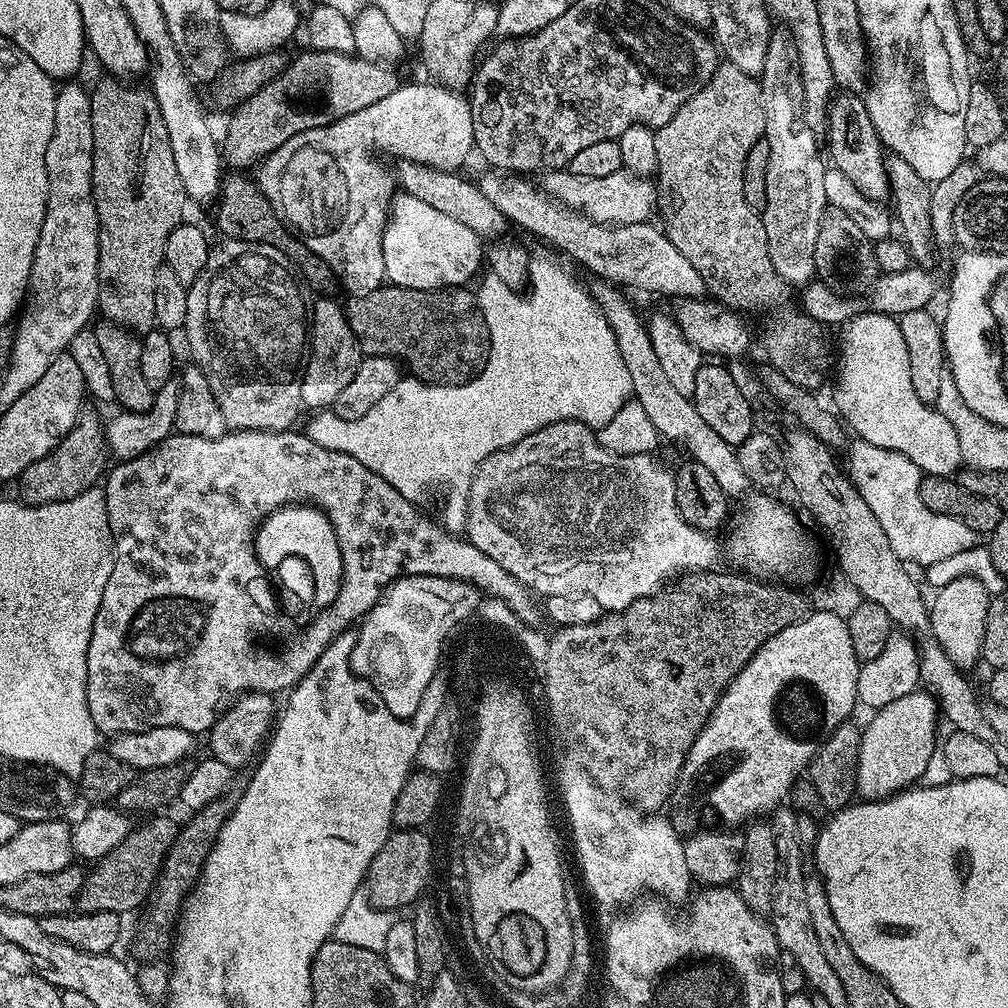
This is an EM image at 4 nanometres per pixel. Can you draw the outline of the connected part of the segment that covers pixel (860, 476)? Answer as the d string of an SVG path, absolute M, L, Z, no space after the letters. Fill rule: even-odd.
M859 438L853 441L848 448L846 476L866 506L874 510L874 518L882 522L882 530L886 530L886 538L890 538L890 546L894 546L894 554L898 554L900 560L909 565L925 566L939 562L942 558L953 557L962 550L970 550L978 544L978 534L970 530L970 526L958 522L958 518L946 518L922 506L922 473L918 466L914 466L914 462L910 462L910 458Z

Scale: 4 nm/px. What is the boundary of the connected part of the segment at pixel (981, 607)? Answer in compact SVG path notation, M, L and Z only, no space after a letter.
M960 577L958 580L954 580L954 582L950 582L944 588L939 589L935 596L937 596L936 600L934 602L932 600L929 607L930 633L946 652L952 663L962 670L968 670L968 667L974 665L976 660L979 661L982 656L985 624L991 604L991 595L975 577Z

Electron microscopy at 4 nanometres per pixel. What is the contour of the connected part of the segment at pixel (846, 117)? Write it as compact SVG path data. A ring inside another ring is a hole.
M856 94L833 95L827 106L827 126L826 156L831 167L842 170L842 174L846 174L846 178L850 178L850 182L854 182L854 186L858 186L858 190L866 194L866 198L887 201L890 193L884 165L886 150L874 130L874 122L870 122L867 103Z

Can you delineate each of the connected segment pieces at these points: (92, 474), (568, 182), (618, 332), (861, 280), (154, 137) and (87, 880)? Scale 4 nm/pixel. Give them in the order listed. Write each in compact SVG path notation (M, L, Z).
M81 411L70 434L66 434L66 438L60 440L60 444L53 452L46 454L46 458L38 458L38 462L26 466L26 470L18 478L19 499L23 503L33 506L53 504L78 498L78 494L97 487L98 481L106 472L104 459L109 459L110 453L108 441L104 439L105 421L100 421L98 413L88 411Z
M553 169L543 175L540 182L544 191L560 203L582 211L589 220L598 224L643 224L651 221L652 207L658 204L658 188L651 179L637 176L627 170L605 178L585 178L565 169Z
M600 286L604 288L595 289L594 299L604 311L606 322L610 322L610 330L614 330L614 338L618 342L618 350L622 354L622 362L626 362L626 370L630 374L632 383L632 396L640 403L642 410L650 417L650 422L661 434L665 441L673 440L676 444L681 444L689 453L691 459L706 466L710 474L718 481L718 486L730 498L736 496L747 497L750 492L750 485L746 474L742 474L742 465L738 463L736 448L726 443L698 414L696 405L689 397L678 394L674 390L670 378L666 378L666 370L658 363L658 358L654 355L654 346L650 342L650 334L645 321L636 314L635 310L619 296L617 289L612 286Z
M831 206L825 207L818 226L818 242L814 242L814 266L819 283L847 297L863 297L872 291L878 281L873 241L862 234L862 229L847 214Z
M104 78L96 84L96 89L91 89L92 98L92 125L94 126L94 166L92 167L92 201L96 203L98 226L100 227L100 261L98 262L98 312L103 319L112 320L121 324L129 332L143 334L156 328L154 318L154 278L158 274L161 264L164 263L166 238L185 219L184 204L186 197L182 178L178 178L178 166L174 166L174 150L170 150L170 134L166 134L166 122L162 122L162 110L158 106L155 96L147 87L135 88L135 83L125 82L120 78Z
M156 814L145 819L148 821L141 828L133 827L124 841L95 861L93 868L96 869L89 871L84 878L78 901L79 911L127 914L149 899L178 831L178 824L164 815L168 814Z

